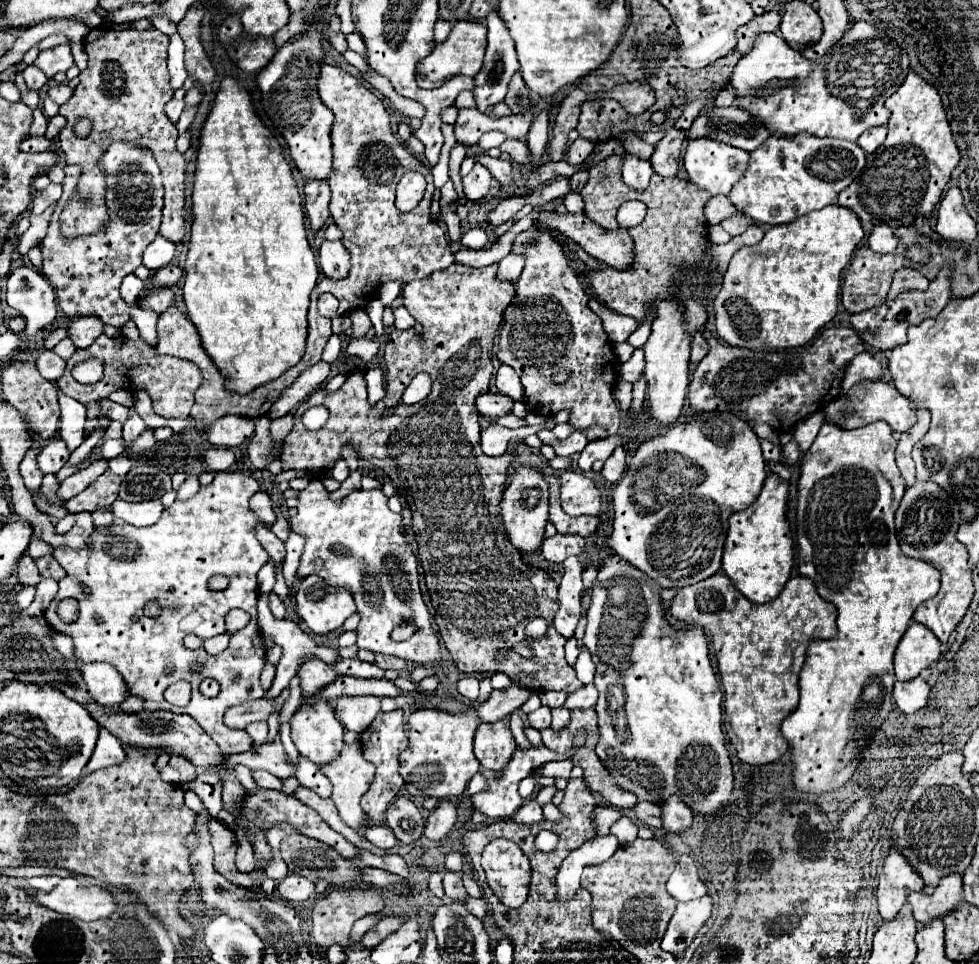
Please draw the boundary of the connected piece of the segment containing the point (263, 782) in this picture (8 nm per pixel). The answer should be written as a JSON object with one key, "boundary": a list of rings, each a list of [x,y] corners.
{"boundary":[[[254,771],[253,778],[260,788],[272,788],[272,790],[282,788],[282,780],[276,780],[276,777],[267,771]]]}

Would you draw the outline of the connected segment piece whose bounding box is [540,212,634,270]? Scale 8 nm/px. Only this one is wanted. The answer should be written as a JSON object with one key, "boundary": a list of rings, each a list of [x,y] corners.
{"boundary":[[[542,212],[540,214],[540,228],[546,230],[556,230],[558,234],[564,234],[568,238],[572,238],[576,244],[580,244],[592,258],[608,264],[614,270],[628,270],[628,266],[632,266],[634,262],[634,242],[630,238],[630,234],[626,232],[626,228],[618,228],[618,230],[604,230],[602,226],[596,226],[596,222],[592,222],[586,214],[556,214],[556,212]]]}

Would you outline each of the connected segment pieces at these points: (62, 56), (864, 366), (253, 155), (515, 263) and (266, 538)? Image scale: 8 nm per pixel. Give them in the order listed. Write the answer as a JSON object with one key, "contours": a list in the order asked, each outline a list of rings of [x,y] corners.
{"contours":[[[[70,44],[56,46],[50,50],[40,50],[38,58],[34,60],[34,66],[40,68],[50,80],[58,72],[66,72],[72,64],[74,64],[74,60],[72,60],[72,52],[70,52]]],[[[862,352],[850,362],[850,366],[846,370],[844,384],[842,384],[842,392],[846,392],[848,386],[852,386],[852,384],[856,384],[860,380],[866,380],[866,378],[868,380],[880,380],[882,378],[882,366],[872,354]]],[[[226,78],[222,82],[222,88],[214,100],[214,108],[202,126],[200,150],[198,150],[198,162],[196,162],[196,180],[194,180],[194,192],[192,192],[192,214],[194,214],[194,222],[192,222],[188,256],[186,256],[186,280],[184,280],[184,302],[188,306],[186,316],[196,326],[202,348],[206,350],[206,354],[210,354],[216,368],[226,376],[224,386],[232,392],[250,394],[258,386],[282,376],[288,368],[292,368],[304,356],[304,346],[306,346],[306,336],[308,336],[306,314],[308,314],[308,304],[310,304],[310,292],[314,290],[316,280],[318,280],[318,268],[316,268],[316,258],[314,258],[307,240],[302,198],[298,194],[296,182],[292,178],[292,168],[284,160],[282,148],[276,142],[276,138],[270,134],[270,130],[256,116],[252,102],[250,102],[250,94],[238,84],[236,78]]],[[[510,252],[504,260],[498,262],[496,278],[506,280],[506,282],[516,282],[520,278],[522,268],[524,268],[524,256],[518,256],[518,254]]],[[[260,524],[260,526],[256,528],[256,538],[258,538],[258,542],[266,548],[270,560],[274,562],[274,568],[278,570],[278,568],[282,566],[284,558],[286,558],[284,542],[282,542],[280,538],[276,538],[276,534],[272,534],[272,530],[270,530],[268,526],[264,526],[264,524]]]]}

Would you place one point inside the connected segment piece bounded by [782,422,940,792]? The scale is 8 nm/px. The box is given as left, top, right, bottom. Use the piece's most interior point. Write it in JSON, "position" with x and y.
{"position":[849,488]}

